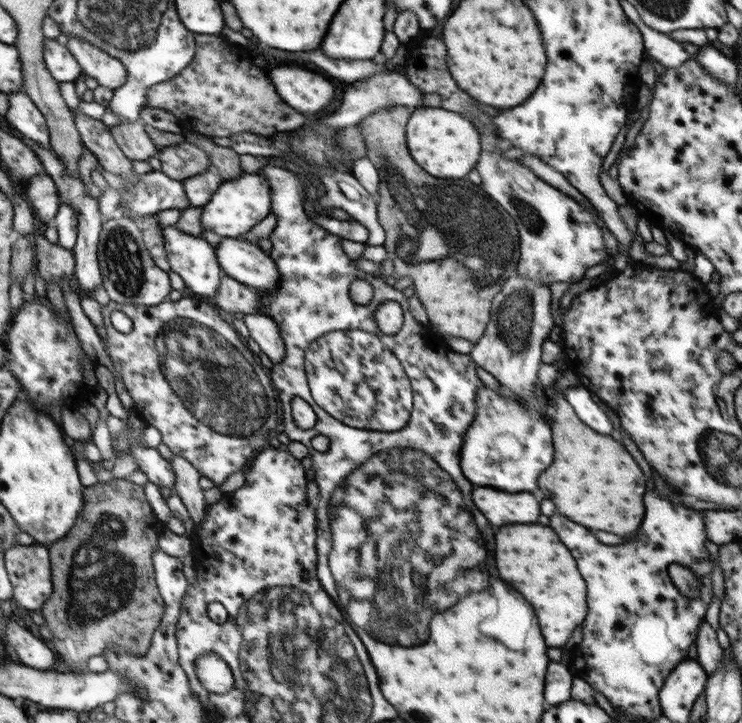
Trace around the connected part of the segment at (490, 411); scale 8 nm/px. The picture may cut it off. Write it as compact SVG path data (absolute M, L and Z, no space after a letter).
M541 385L536 390L536 396L520 398L520 402L508 398L506 394L498 394L488 386L480 386L476 396L476 416L464 434L462 452L460 452L460 466L464 476L476 486L490 486L506 492L532 492L540 500L544 492L538 490L538 476L552 464L552 454L554 454L551 426L544 426L546 422L544 415L549 404L550 400Z

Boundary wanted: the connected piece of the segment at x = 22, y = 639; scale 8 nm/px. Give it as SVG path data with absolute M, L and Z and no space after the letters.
M8 621L4 634L16 650L16 656L20 658L22 665L45 671L56 668L54 660L58 664L58 658L54 658L54 650L50 650L42 640L32 636L26 628L20 628L16 622Z

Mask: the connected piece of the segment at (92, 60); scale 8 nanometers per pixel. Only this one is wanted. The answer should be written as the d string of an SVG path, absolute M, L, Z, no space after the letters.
M80 37L66 38L64 42L79 61L84 75L95 78L100 85L112 90L126 81L128 74L125 66L100 47Z

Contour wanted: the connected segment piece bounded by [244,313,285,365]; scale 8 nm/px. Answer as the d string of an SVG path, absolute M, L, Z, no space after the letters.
M262 313L244 314L244 324L249 330L250 340L258 344L260 351L268 355L274 365L282 362L285 347L278 324Z

